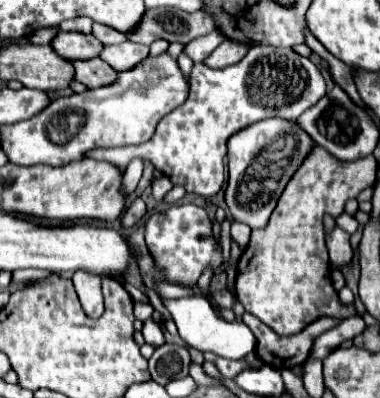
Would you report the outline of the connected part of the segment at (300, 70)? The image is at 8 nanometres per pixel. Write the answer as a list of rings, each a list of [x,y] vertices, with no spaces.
[[[256,45],[250,47],[240,63],[226,69],[208,69],[202,63],[194,63],[188,99],[158,123],[150,141],[128,147],[94,149],[88,157],[108,161],[120,171],[126,169],[132,157],[148,159],[160,173],[170,177],[172,185],[180,185],[202,197],[212,197],[225,182],[227,141],[236,131],[270,117],[294,121],[324,93],[324,77],[310,59],[298,55],[294,49]]]

